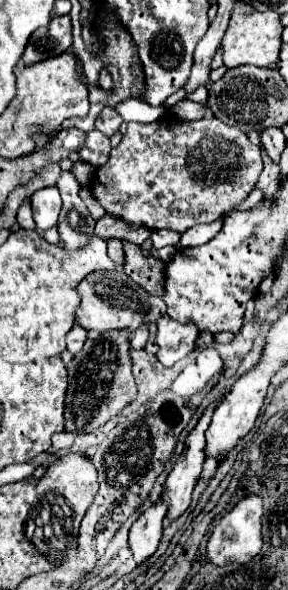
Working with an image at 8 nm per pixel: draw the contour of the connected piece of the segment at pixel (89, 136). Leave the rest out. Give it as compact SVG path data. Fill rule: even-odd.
M92 129L86 133L86 141L82 145L82 149L78 151L80 159L82 161L88 161L90 165L94 167L100 167L108 161L108 155L110 155L110 139L104 137L104 133Z

